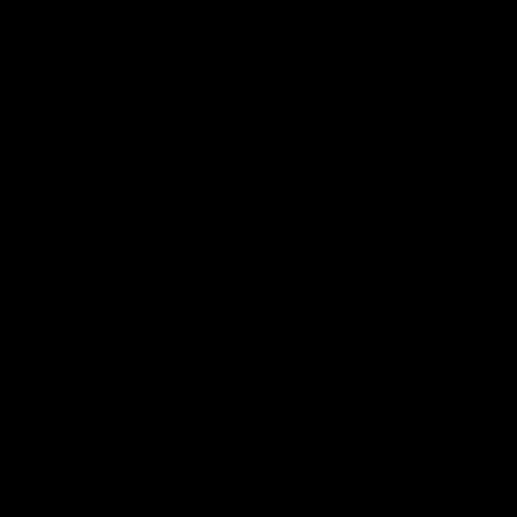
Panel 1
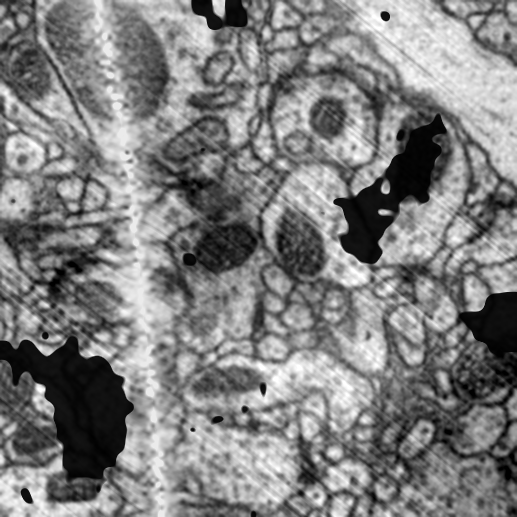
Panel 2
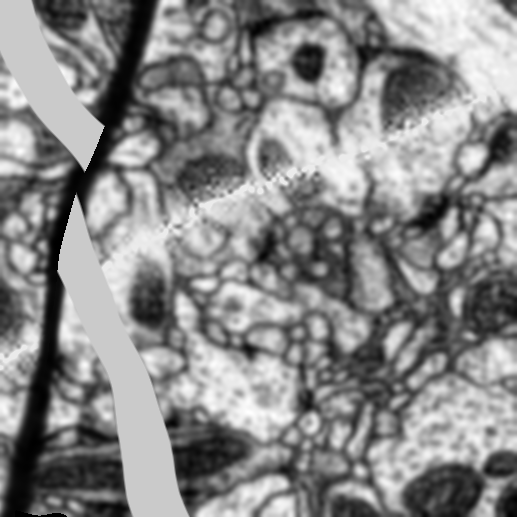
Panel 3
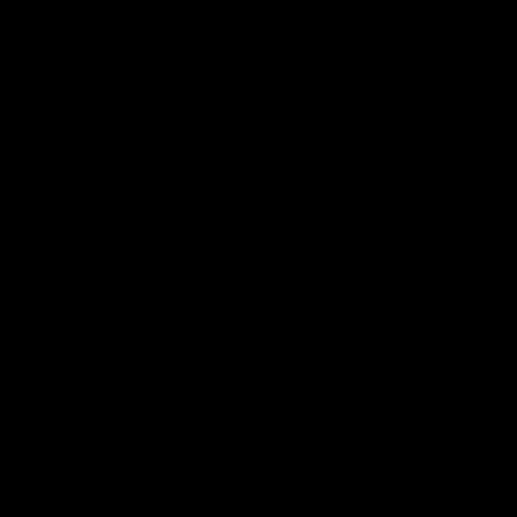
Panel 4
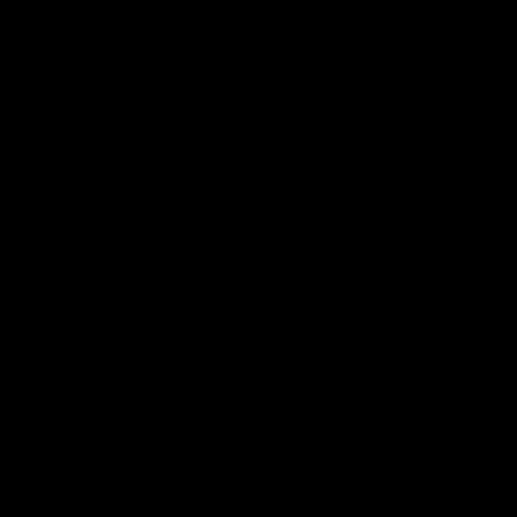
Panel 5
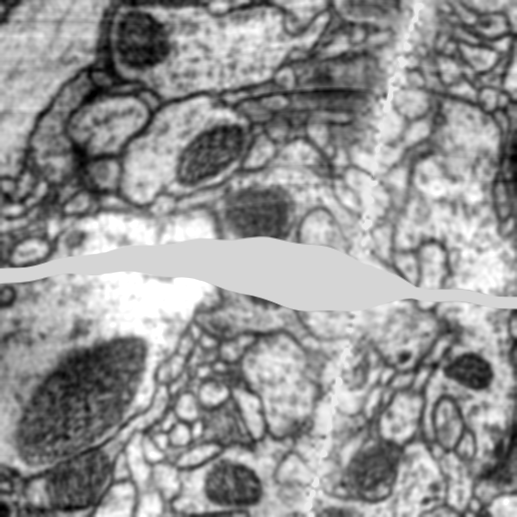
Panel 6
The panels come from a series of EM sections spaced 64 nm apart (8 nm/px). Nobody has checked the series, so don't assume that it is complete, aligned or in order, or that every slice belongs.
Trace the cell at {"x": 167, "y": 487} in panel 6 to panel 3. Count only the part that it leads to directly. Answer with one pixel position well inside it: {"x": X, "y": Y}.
{"x": 87, "y": 97}

